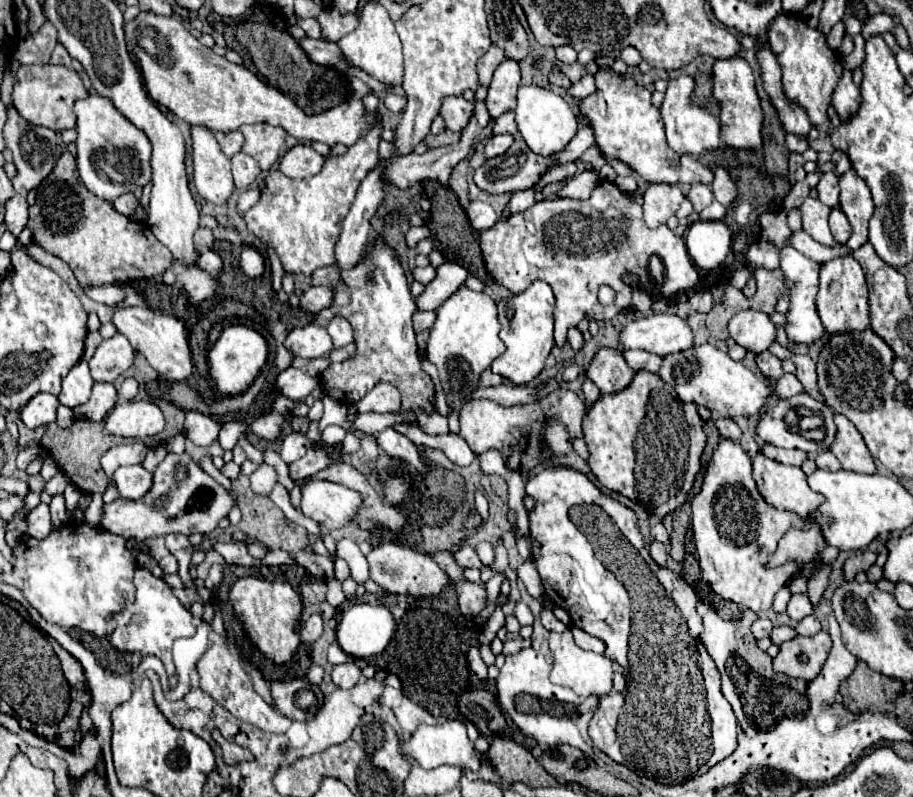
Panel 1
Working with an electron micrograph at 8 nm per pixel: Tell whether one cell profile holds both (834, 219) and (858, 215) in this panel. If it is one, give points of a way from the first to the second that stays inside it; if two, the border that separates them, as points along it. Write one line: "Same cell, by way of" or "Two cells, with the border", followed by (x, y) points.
Two cells, with the border (841, 209), (846, 214), (846, 218), (850, 221), (853, 230), (845, 245)

